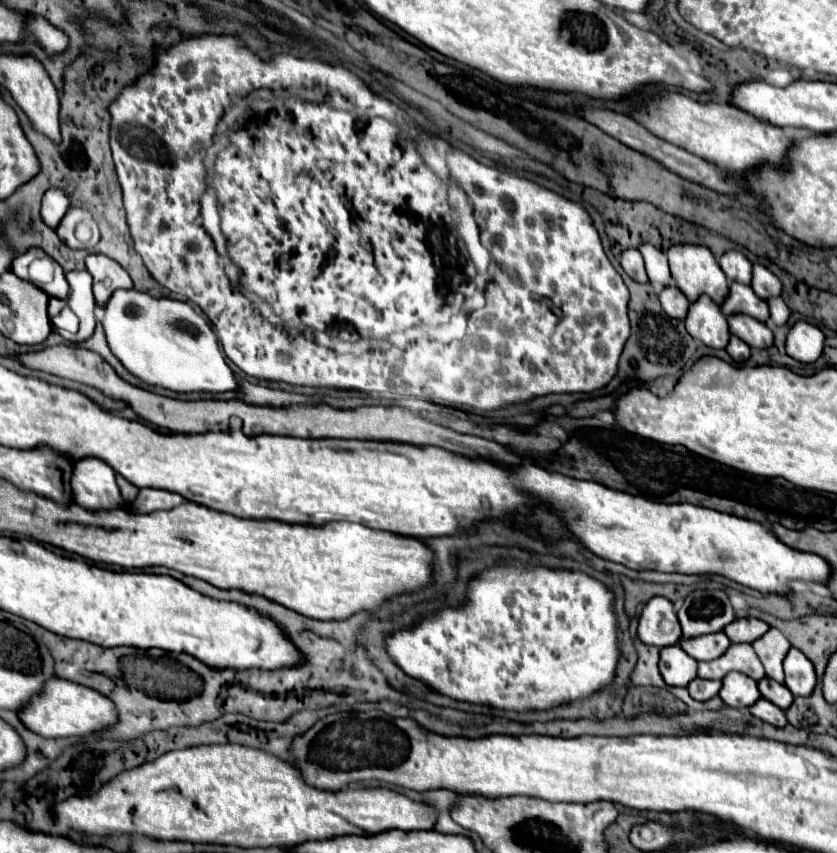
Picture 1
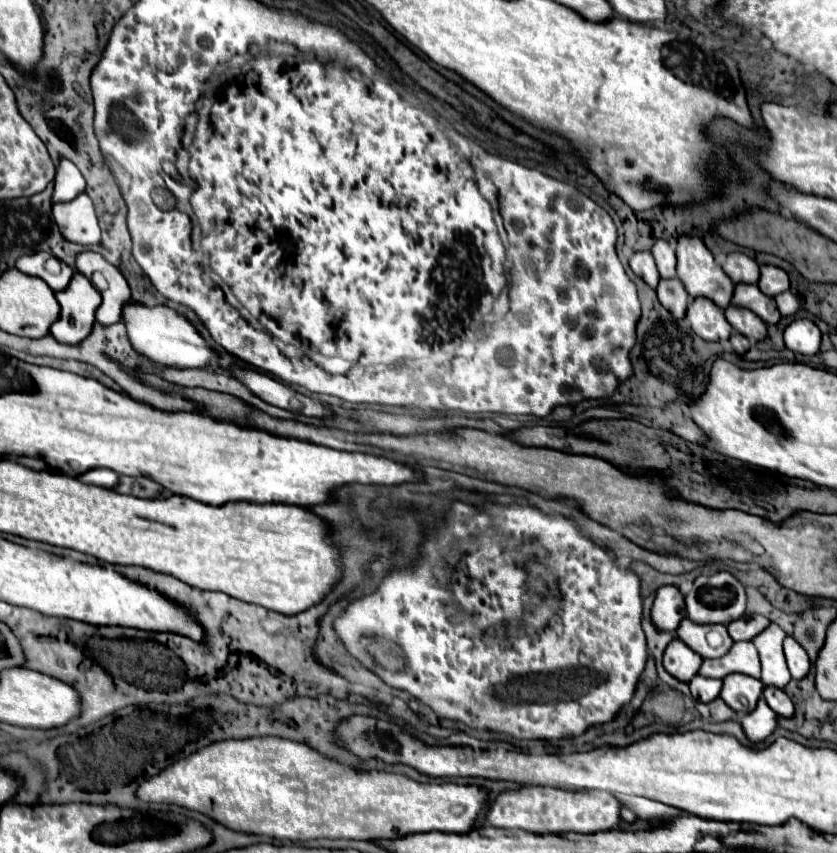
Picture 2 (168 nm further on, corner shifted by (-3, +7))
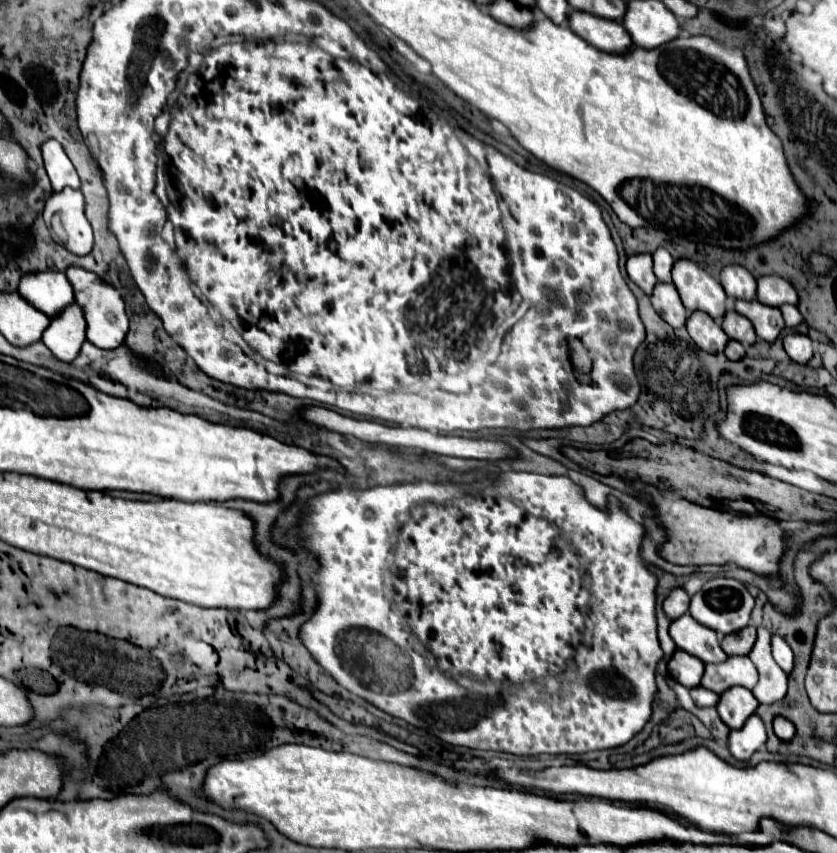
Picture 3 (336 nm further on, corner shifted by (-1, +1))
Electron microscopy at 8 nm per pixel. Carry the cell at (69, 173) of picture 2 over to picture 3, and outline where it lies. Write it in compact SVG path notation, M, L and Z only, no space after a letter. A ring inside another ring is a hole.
M47 140L43 144L43 160L45 160L45 170L51 178L55 192L61 192L67 186L71 186L71 188L81 186L79 176L77 176L71 160L67 158L67 154L59 142Z

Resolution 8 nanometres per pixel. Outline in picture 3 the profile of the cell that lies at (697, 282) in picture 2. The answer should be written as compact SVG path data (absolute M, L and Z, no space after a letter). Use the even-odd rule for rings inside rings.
M677 260L673 266L673 284L677 286L687 310L703 310L719 320L725 314L723 286L691 260Z

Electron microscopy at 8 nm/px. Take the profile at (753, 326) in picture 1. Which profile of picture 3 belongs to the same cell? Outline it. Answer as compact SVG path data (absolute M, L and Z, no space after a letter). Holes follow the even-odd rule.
M727 312L721 326L723 326L723 330L725 330L725 334L729 338L733 338L737 342L743 342L745 346L751 346L757 340L753 324L745 316L741 316L737 312Z

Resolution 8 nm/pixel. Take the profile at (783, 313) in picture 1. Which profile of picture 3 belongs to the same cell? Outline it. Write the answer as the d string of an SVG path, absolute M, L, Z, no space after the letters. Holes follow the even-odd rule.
M783 304L783 306L779 306L779 310L781 310L781 314L783 314L785 326L789 326L789 328L795 328L795 326L799 326L799 324L803 322L803 316L799 314L797 306L791 306L791 304Z

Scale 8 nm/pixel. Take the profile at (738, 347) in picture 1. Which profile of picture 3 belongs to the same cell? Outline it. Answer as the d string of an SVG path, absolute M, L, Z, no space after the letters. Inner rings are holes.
M729 340L729 342L727 342L727 348L725 348L725 356L727 356L729 360L741 360L741 358L745 356L743 344L737 342L737 340Z

